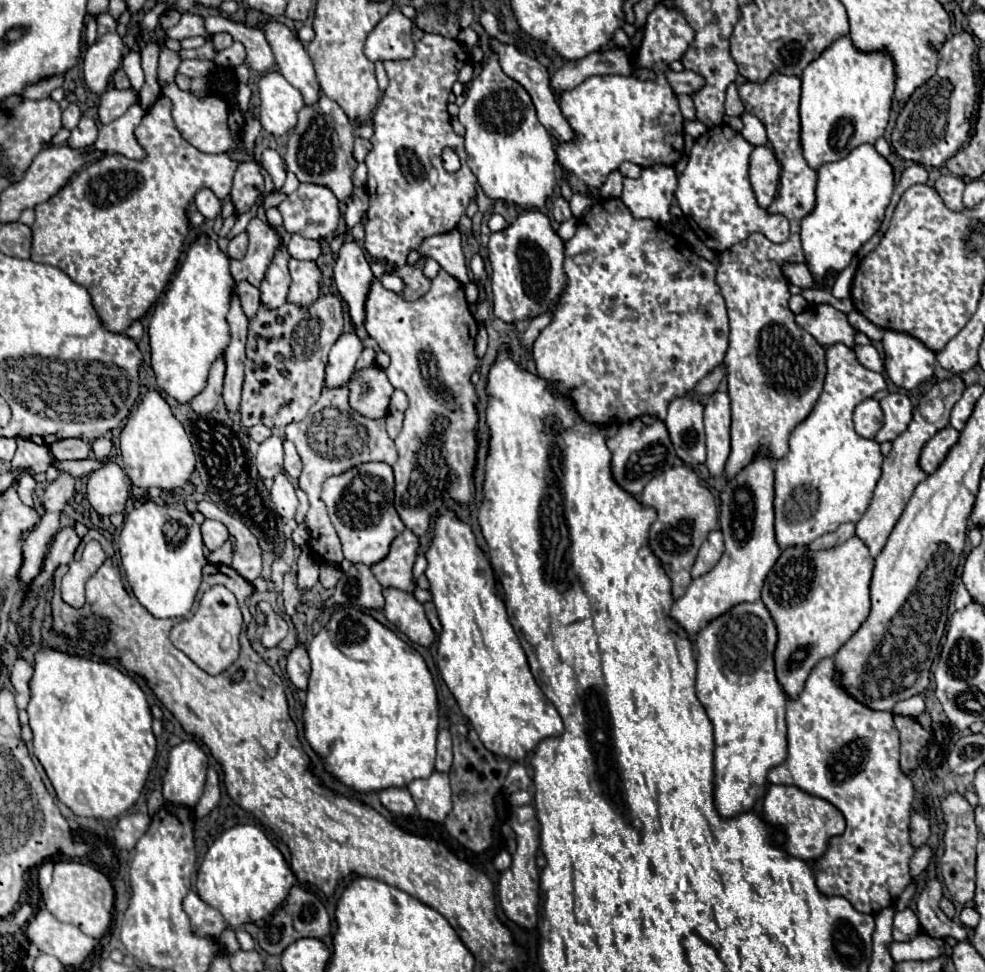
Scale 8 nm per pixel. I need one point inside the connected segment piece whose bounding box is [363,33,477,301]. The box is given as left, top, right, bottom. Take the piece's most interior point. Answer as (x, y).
(411, 197)

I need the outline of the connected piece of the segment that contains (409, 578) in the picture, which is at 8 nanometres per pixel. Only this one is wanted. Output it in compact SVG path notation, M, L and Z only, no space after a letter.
M409 529L397 535L395 541L391 543L389 555L371 567L377 581L383 587L395 587L413 593L415 591L413 563L417 557L417 549L419 549L419 539Z

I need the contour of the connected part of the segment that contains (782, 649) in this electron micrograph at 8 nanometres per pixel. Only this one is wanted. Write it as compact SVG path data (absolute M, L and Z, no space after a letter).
M851 537L843 545L837 545L827 551L811 551L807 553L805 547L791 547L781 553L779 561L771 569L771 573L765 579L761 599L765 607L769 609L777 631L779 641L775 647L775 673L777 681L781 683L785 695L789 699L797 699L799 691L803 691L803 683L807 681L807 675L811 669L825 657L835 655L843 643L861 627L861 623L867 619L871 609L869 599L869 583L871 583L871 571L875 561L869 555L869 549L859 537Z

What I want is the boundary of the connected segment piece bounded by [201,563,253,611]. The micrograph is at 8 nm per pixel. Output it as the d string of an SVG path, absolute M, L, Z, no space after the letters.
M207 563L203 567L203 583L201 583L201 587L211 587L211 585L227 587L231 593L235 593L241 609L243 611L247 609L245 599L253 593L253 585L249 581L245 581L237 571L233 571L227 565L221 565L221 563L217 563L217 565Z

